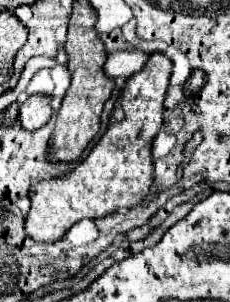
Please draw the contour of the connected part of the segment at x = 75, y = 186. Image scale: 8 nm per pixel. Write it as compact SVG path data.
M162 52L150 54L144 68L140 72L136 72L134 76L130 76L130 80L126 82L120 98L114 104L114 110L110 116L110 126L104 132L104 136L98 140L98 144L92 148L88 158L84 158L80 162L80 166L76 166L70 174L52 178L52 180L42 180L30 188L32 208L26 216L26 232L32 240L58 242L76 222L80 222L84 218L102 218L120 208L134 208L148 196L148 190L154 182L152 142L164 124L162 122L162 100L164 100L164 94L168 88L170 74L172 74L172 60L168 56L164 56Z

